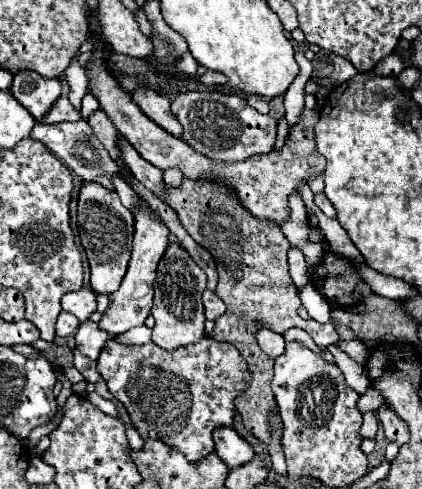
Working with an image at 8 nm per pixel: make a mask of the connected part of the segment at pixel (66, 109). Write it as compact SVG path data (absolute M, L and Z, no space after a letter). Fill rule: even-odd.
M60 97L54 107L48 111L48 115L44 117L44 123L62 123L62 121L78 121L82 119L80 113L72 107L72 103L68 101L68 97Z

